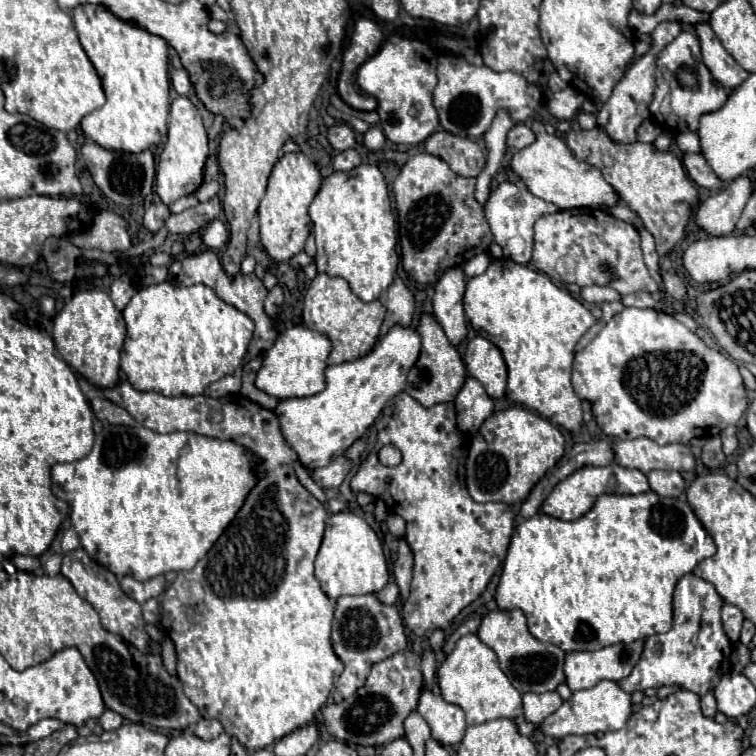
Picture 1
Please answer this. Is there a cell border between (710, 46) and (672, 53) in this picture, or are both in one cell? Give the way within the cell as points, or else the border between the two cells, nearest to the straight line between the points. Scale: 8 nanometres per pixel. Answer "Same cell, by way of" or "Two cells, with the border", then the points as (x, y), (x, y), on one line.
Two cells, with the border (694, 31), (700, 40), (701, 52), (705, 66), (707, 66), (707, 68), (711, 71), (711, 74), (728, 91)

